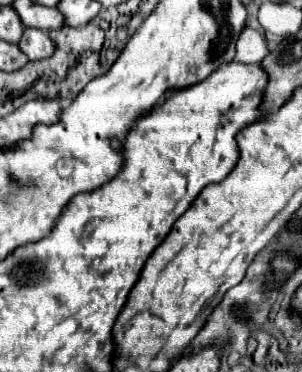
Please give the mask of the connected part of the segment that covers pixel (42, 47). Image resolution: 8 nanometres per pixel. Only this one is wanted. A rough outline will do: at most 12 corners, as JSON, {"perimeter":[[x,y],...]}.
{"perimeter":[[24,29],[18,47],[28,59],[46,59],[56,43],[40,29]]}

